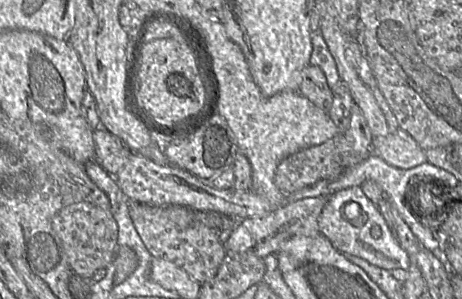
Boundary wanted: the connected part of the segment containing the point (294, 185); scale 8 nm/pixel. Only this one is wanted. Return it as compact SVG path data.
M353 103L348 129L344 133L336 134L323 144L302 149L280 161L274 176L275 185L282 193L289 195L320 180L335 179L346 169L341 163L341 156L348 152L368 154L372 139L365 117L359 107Z

